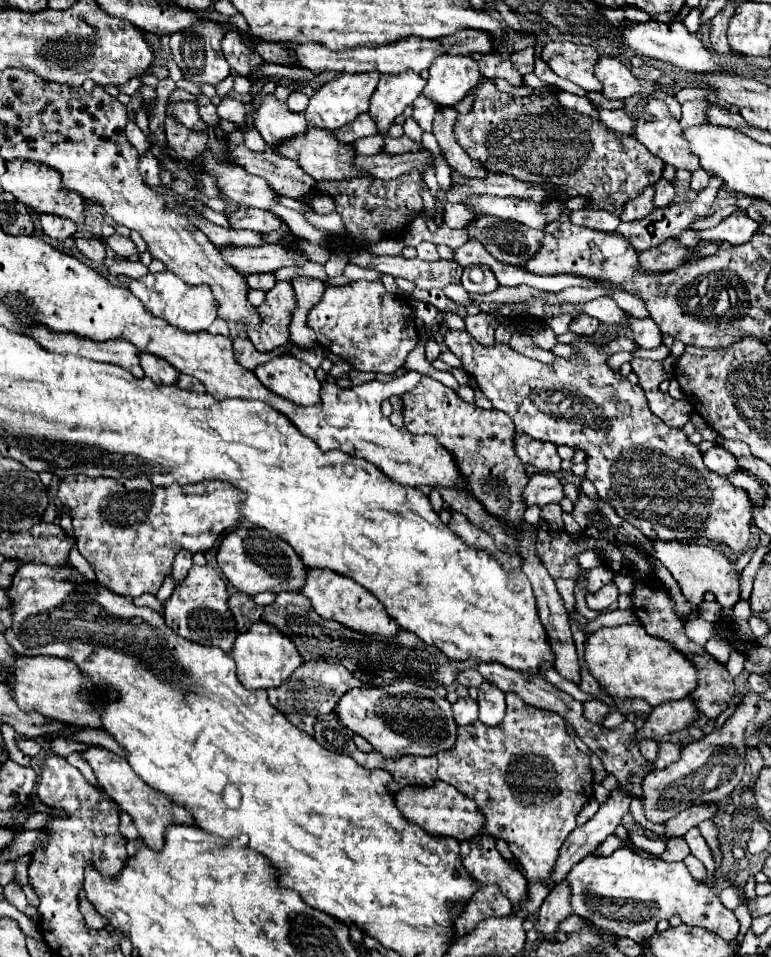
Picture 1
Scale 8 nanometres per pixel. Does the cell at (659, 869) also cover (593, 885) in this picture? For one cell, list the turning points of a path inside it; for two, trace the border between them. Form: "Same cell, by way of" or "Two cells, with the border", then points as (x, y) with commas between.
Same cell, by way of (607, 890)

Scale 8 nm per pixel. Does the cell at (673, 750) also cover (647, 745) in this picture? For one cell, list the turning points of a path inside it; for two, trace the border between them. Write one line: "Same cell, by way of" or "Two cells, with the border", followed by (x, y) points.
Two cells, with the border (652, 766), (654, 765), (654, 762), (657, 758), (657, 753), (659, 752), (659, 741)

